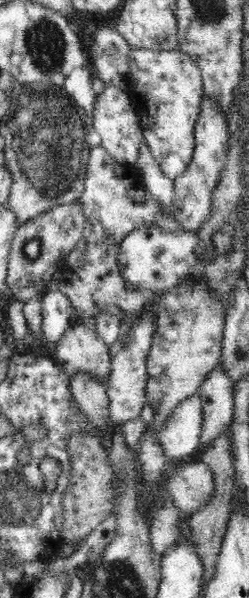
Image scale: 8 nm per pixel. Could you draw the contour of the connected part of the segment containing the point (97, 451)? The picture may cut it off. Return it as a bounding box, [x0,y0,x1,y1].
[61,432,114,545]

